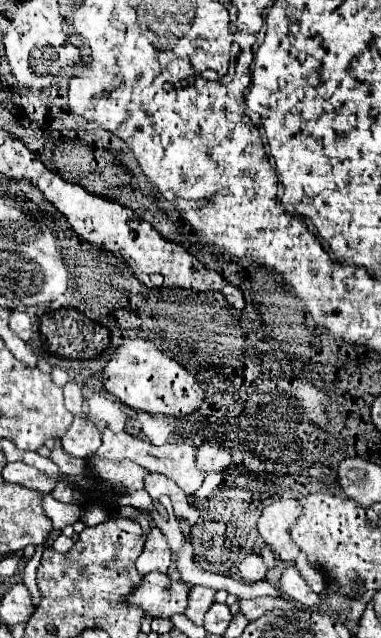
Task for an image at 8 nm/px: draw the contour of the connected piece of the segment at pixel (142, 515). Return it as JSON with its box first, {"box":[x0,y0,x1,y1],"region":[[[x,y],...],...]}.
{"box":[131,509,157,539],"region":[[[137,509],[137,513],[131,517],[131,521],[135,521],[135,523],[141,525],[141,529],[143,529],[143,537],[145,537],[145,539],[147,539],[147,535],[149,535],[149,531],[157,525],[157,523],[153,521],[153,513],[151,513],[151,509]]]}

